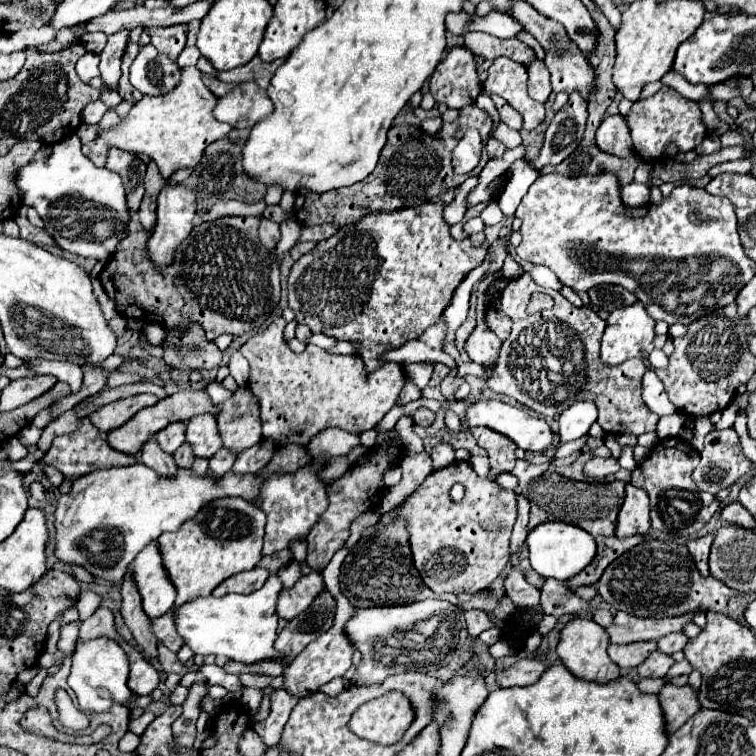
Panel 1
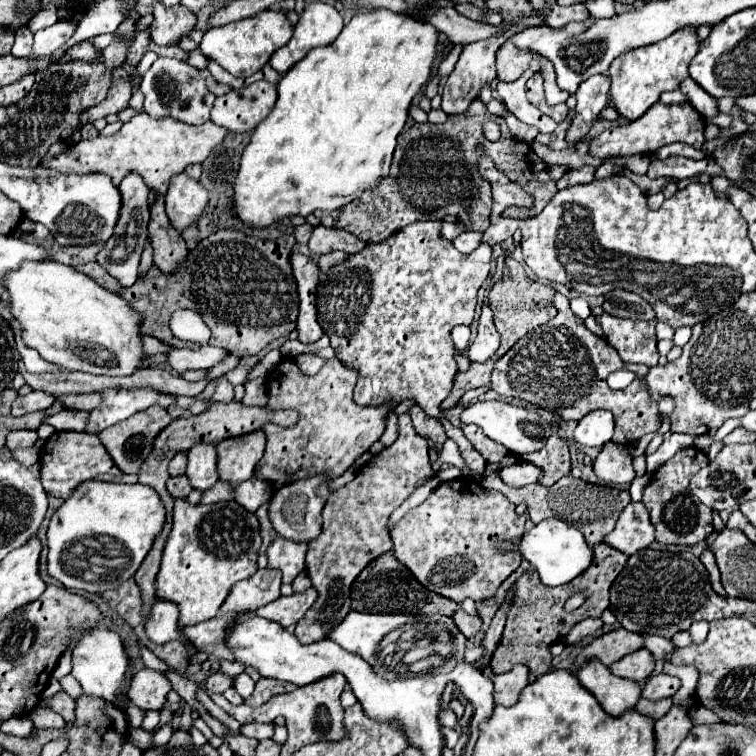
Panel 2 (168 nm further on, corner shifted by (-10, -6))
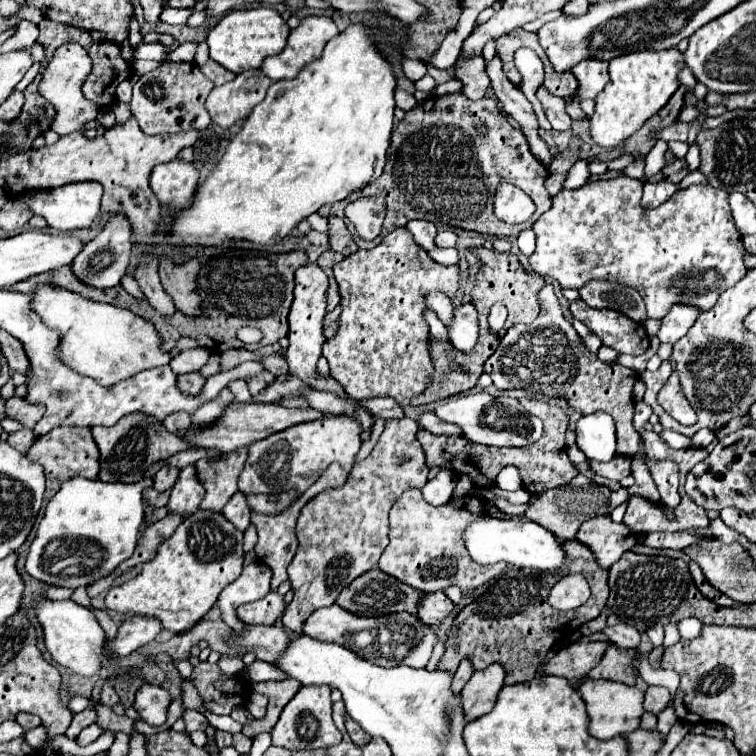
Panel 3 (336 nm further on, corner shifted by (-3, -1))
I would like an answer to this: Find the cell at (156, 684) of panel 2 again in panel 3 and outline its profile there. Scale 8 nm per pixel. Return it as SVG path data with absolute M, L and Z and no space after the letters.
M141 686L135 696L135 710L151 726L161 726L167 720L171 694L163 686Z

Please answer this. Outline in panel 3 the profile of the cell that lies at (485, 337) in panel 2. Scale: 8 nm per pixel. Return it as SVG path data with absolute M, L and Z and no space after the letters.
M461 304L453 308L453 320L447 326L447 332L451 336L453 346L459 352L467 352L473 350L473 346L477 344L477 332L479 332L479 324L477 324L477 310L471 304Z

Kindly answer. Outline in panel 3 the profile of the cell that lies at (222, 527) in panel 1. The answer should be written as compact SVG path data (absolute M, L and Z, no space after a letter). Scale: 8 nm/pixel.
M197 510L179 524L175 534L161 544L157 556L147 562L133 580L113 586L107 592L105 608L123 614L151 616L157 618L165 630L183 634L211 610L219 592L241 574L245 556L241 544L243 534L239 534L227 518Z

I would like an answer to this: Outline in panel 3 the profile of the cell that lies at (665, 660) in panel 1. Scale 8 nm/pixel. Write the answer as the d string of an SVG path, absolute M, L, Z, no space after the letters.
M649 686L645 692L645 710L651 714L659 714L663 712L671 702L671 694L667 688L659 688L659 686Z

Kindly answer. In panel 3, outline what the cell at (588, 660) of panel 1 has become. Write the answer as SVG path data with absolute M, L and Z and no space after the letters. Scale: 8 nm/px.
M595 680L595 682L583 682L579 688L581 698L587 704L587 716L589 716L589 734L597 740L611 740L615 736L625 736L639 728L641 716L643 716L643 692L635 686L627 686L621 682L611 680Z

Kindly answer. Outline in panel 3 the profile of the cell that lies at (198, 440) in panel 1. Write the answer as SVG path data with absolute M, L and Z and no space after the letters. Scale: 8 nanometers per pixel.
M185 466L179 472L179 480L171 490L167 510L169 514L189 518L191 514L195 514L201 500L203 500L203 486L195 482L195 470L191 470L191 466Z

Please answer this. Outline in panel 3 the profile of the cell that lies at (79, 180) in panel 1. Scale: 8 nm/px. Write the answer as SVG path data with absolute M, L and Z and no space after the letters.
M79 182L75 186L61 186L59 190L45 190L39 194L23 194L23 198L17 198L17 200L31 202L31 208L35 210L35 214L43 216L53 230L71 232L71 230L91 226L93 218L99 212L101 194L103 194L103 188L97 182Z

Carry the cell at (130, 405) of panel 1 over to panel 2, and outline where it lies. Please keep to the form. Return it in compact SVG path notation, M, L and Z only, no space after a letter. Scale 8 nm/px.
M152 405L152 407L148 407L146 411L138 411L138 413L134 413L130 419L122 421L122 423L118 423L118 425L114 425L114 427L108 427L108 429L100 431L98 437L100 437L102 445L108 449L110 457L114 459L114 463L116 463L124 473L136 473L138 467L140 467L140 463L142 463L142 459L144 459L144 457L150 453L150 449L152 449L154 437L156 437L158 431L162 431L170 421L172 421L172 417L168 415L168 411L166 411L164 407Z

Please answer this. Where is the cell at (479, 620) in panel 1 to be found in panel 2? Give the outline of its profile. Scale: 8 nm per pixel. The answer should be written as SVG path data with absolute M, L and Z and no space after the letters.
M460 609L460 611L456 611L452 617L454 617L458 629L464 631L466 637L474 637L474 635L482 629L482 619L480 619L478 615L468 615L468 613L464 613L464 611Z

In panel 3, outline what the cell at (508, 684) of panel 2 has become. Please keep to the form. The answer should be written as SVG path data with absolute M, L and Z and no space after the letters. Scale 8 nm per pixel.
M489 666L487 670L473 672L471 680L461 690L461 708L465 714L465 724L491 712L497 694L503 688L503 678L503 666Z

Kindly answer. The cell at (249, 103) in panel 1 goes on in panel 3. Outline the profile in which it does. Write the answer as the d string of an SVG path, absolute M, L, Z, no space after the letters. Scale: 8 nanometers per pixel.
M247 70L237 74L233 82L213 88L207 98L207 112L211 120L223 128L231 128L235 122L245 120L255 104L259 104L271 80L261 70Z

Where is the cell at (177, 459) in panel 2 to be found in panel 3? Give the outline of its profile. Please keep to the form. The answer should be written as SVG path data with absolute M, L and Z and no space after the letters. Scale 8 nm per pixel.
M163 466L157 474L155 474L155 480L153 480L153 488L157 492L165 492L165 490L171 490L173 484L177 482L179 478L179 470L175 466Z

